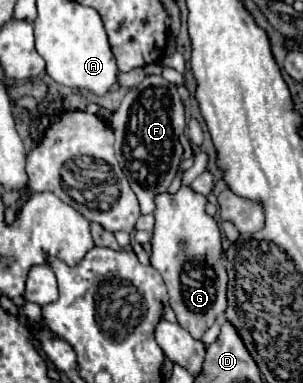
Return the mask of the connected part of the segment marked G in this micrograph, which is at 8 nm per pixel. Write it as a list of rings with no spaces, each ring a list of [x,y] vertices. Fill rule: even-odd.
[[[182,186],[176,194],[156,196],[156,226],[152,236],[152,266],[162,274],[168,288],[168,304],[176,312],[178,324],[200,340],[226,308],[228,273],[222,264],[222,236],[212,216],[204,212],[206,198]],[[200,264],[200,266],[192,266]]]

